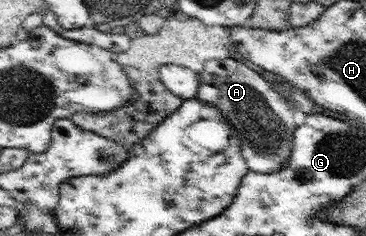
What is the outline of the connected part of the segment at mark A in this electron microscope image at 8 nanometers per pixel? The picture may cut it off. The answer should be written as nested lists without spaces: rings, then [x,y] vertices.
[[[224,58],[222,60],[210,60],[206,61],[202,71],[199,72],[200,76],[200,87],[198,88],[197,98],[203,101],[203,104],[212,104],[215,105],[215,108],[218,108],[220,112],[223,113],[224,119],[228,120],[230,124],[233,125],[234,129],[237,131],[237,135],[241,141],[241,152],[242,157],[246,160],[247,166],[249,170],[253,172],[260,173],[274,173],[278,171],[280,168],[285,166],[285,163],[289,160],[288,156],[290,155],[292,146],[293,146],[293,137],[295,133],[296,124],[294,123],[294,108],[291,103],[282,96],[282,94],[276,92],[268,81],[264,80],[260,73],[250,69],[244,63],[239,62],[234,58]]]

